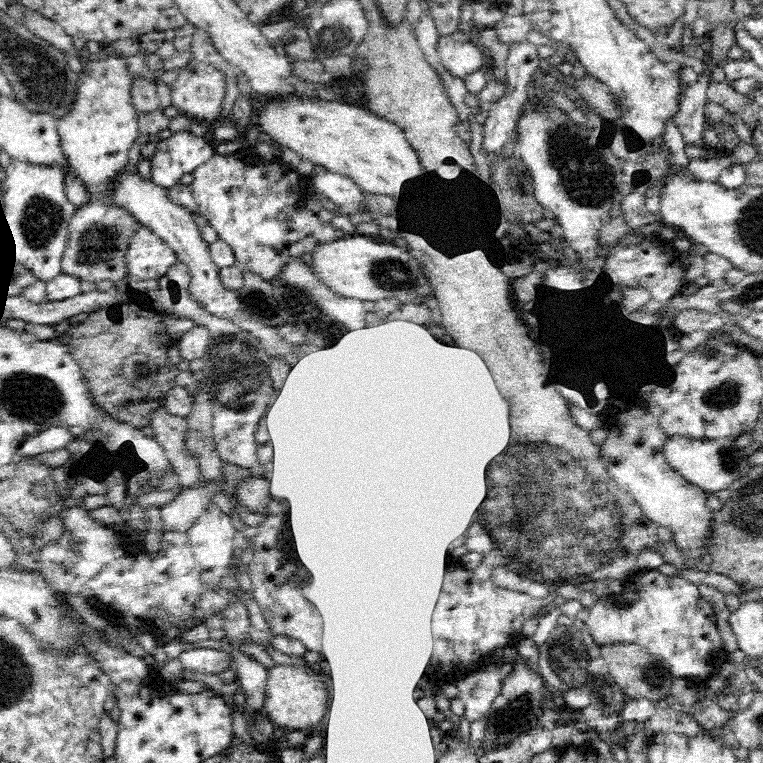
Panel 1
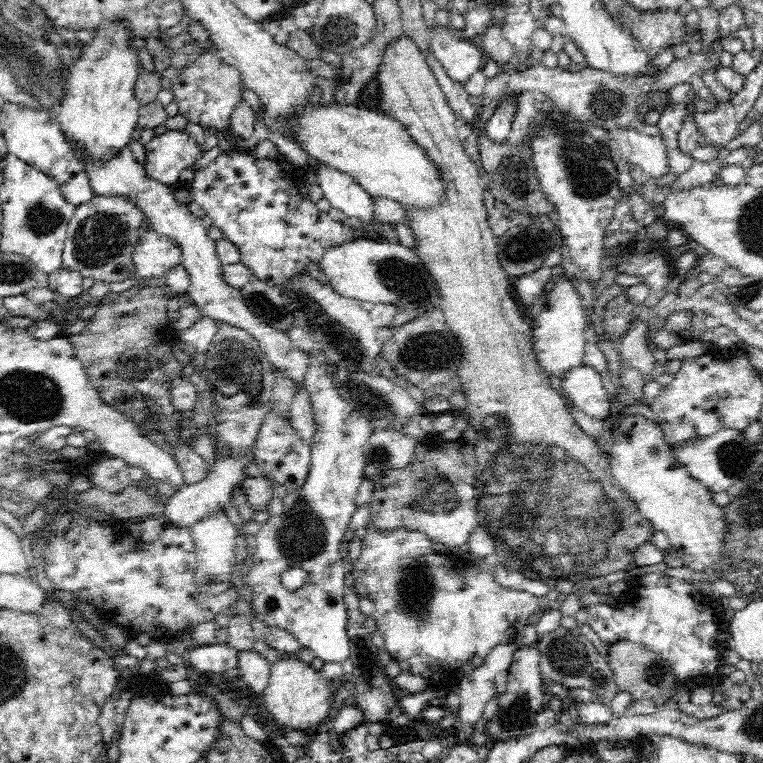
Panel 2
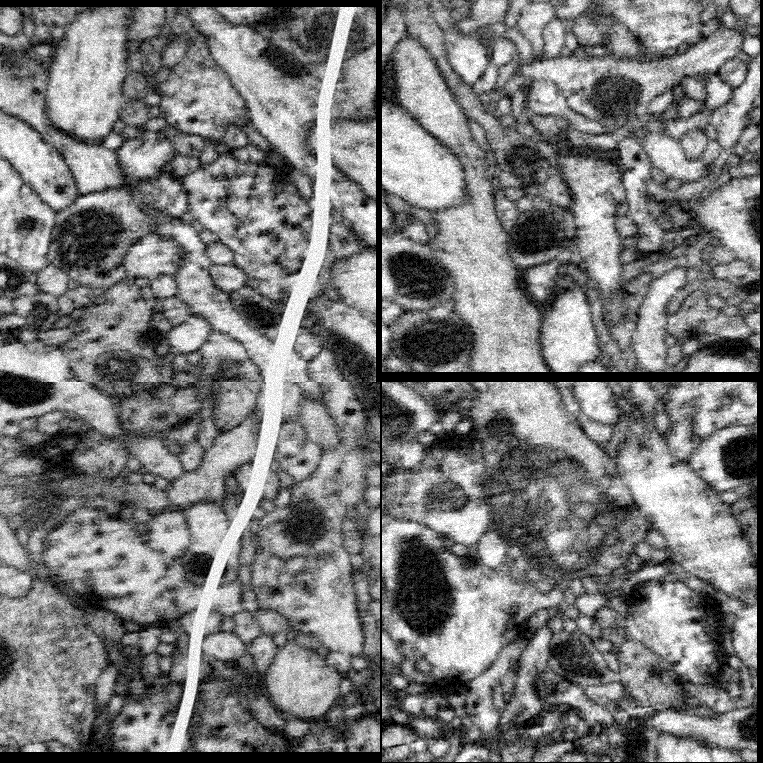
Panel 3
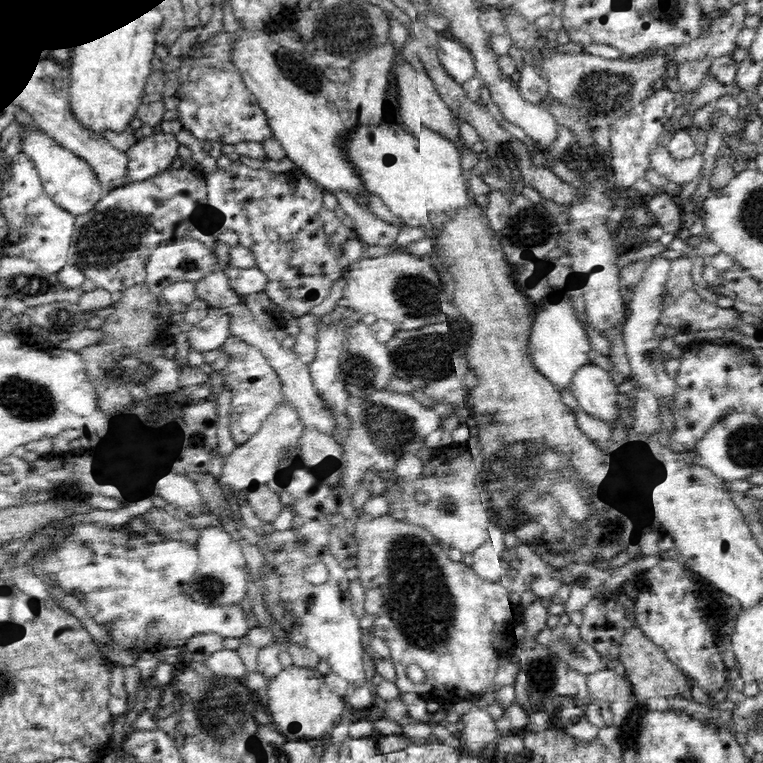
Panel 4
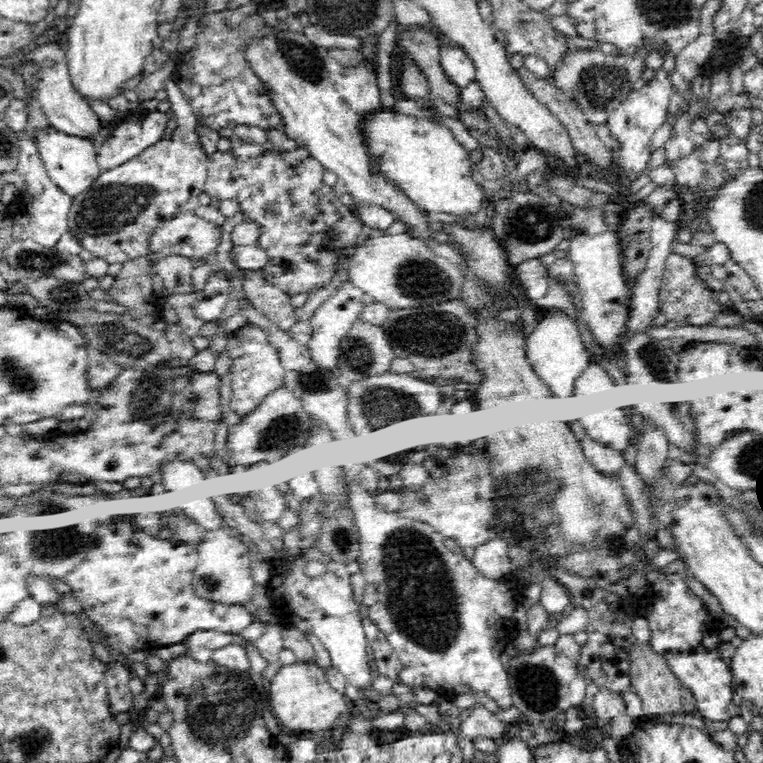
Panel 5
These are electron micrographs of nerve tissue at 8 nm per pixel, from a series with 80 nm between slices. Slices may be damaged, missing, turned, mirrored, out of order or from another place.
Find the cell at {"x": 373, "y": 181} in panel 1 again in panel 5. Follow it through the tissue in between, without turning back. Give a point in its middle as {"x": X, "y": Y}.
{"x": 422, "y": 160}

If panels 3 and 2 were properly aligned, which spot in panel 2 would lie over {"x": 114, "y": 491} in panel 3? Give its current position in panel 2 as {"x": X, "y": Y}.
{"x": 122, "y": 504}

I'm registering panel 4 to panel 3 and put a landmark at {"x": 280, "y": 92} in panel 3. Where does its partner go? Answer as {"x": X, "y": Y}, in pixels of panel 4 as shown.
{"x": 291, "y": 96}

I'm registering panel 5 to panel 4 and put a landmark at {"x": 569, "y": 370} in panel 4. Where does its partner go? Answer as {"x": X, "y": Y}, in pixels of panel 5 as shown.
{"x": 568, "y": 370}

